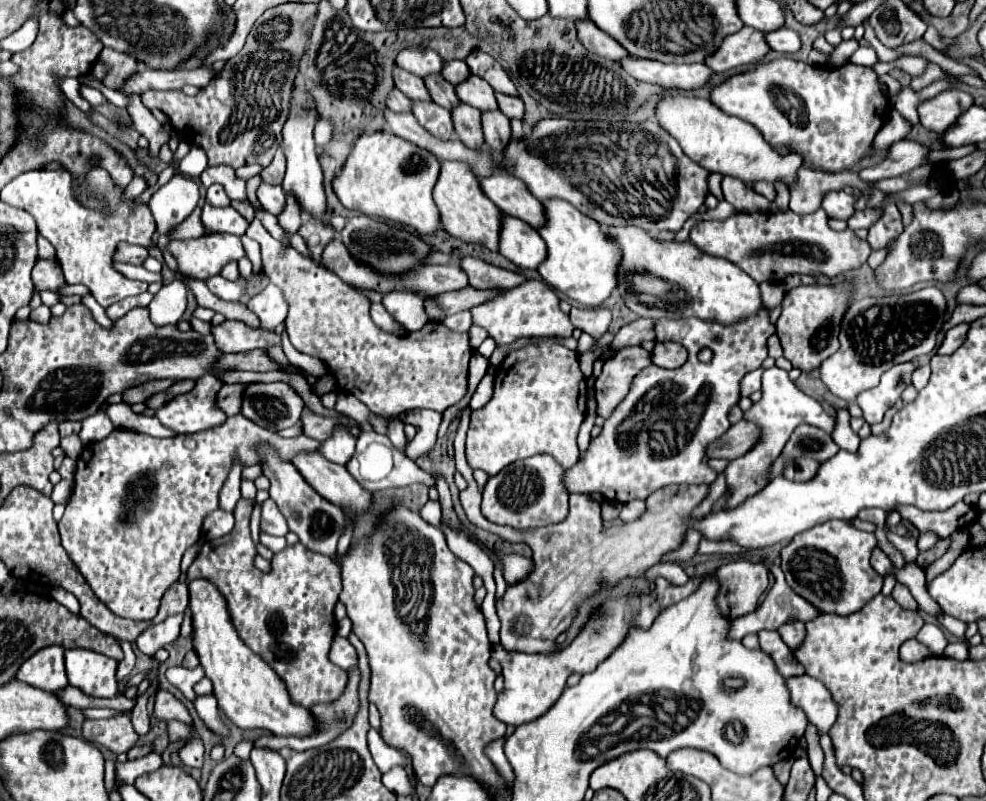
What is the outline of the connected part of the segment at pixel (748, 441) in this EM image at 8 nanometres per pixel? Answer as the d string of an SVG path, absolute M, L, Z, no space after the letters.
M738 421L736 425L732 425L718 441L712 441L706 449L708 457L716 457L716 459L734 459L734 457L742 457L746 453L746 449L750 449L756 441L758 431L754 429L752 423L748 421Z

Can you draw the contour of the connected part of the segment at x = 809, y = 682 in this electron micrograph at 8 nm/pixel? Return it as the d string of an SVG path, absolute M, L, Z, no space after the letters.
M808 675L786 679L786 687L790 691L792 705L800 707L806 713L808 721L814 723L820 733L828 733L838 713L830 691L820 681L814 681Z

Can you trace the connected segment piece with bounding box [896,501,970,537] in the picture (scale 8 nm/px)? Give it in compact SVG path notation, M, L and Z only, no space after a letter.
M958 501L958 505L952 505L946 511L922 511L914 509L912 505L900 505L896 509L900 511L902 519L910 521L920 531L934 531L940 537L948 537L954 529L958 529L958 523L964 521L964 511L970 511L964 501Z

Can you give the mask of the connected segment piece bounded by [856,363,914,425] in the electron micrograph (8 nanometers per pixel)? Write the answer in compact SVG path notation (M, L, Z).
M900 363L888 369L880 383L874 389L864 391L856 403L860 405L866 423L880 423L884 413L898 401L900 393L904 391L906 385L910 385L910 375L914 371L912 363Z

